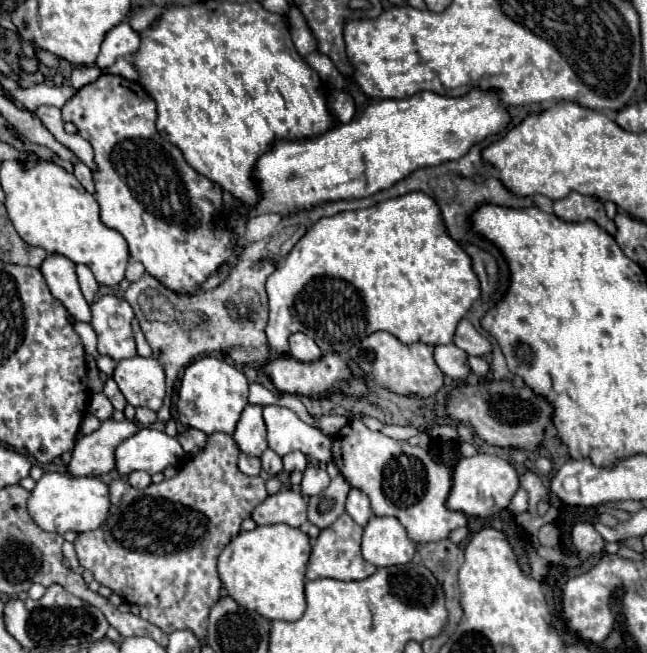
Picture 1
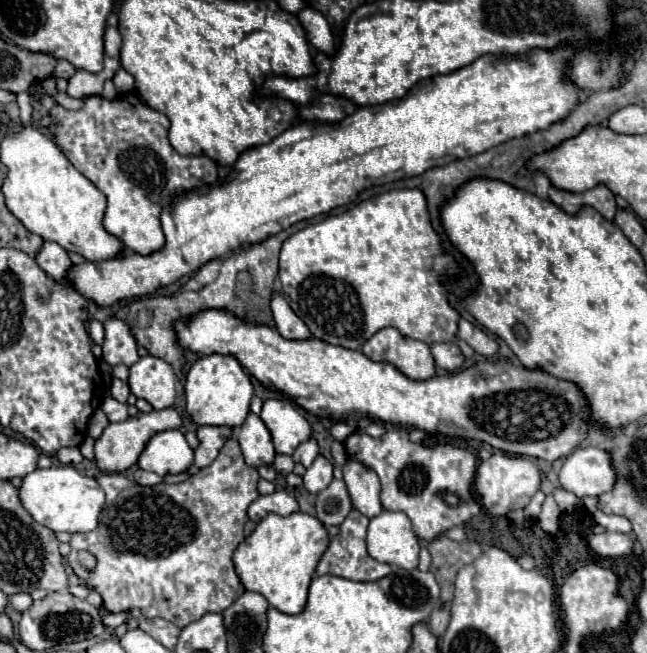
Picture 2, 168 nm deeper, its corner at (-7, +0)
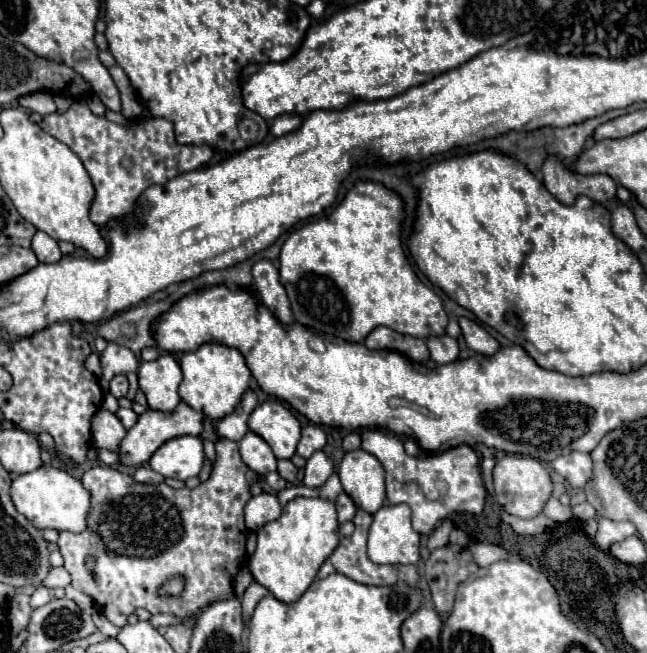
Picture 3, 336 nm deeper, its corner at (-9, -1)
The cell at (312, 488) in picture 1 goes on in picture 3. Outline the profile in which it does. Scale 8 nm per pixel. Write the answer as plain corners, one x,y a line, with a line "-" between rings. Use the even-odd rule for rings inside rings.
314,452
308,458
308,462
306,462
302,484
304,486
310,486
310,488
318,488
318,486
322,486
328,480
328,476
332,472
334,472
332,460
324,452

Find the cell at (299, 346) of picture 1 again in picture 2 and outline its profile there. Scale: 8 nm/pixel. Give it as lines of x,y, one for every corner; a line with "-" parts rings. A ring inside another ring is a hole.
274,293
270,307
272,307
274,321
276,321
276,329
284,339
298,339
298,341
312,339
306,323
302,323
302,319
290,309
290,305
284,301
280,293

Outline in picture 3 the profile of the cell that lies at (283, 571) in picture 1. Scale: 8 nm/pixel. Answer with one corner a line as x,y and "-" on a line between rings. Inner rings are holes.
296,496
284,506
278,520
268,522
258,530
256,552
248,564
254,580
266,586
282,602
298,600
316,578
322,562
338,546
338,532
340,524
336,520
334,502
324,498

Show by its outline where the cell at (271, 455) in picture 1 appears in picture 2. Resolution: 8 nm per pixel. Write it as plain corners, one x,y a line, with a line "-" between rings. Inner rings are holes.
276,455
276,459
274,459
274,463
272,463
272,467
280,473
280,475
288,475
288,473
292,473
292,469
294,469
294,461
292,461
292,457
290,455

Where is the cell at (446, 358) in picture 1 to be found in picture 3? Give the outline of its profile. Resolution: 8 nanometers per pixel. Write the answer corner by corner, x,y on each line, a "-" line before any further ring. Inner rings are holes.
448,334
428,336
426,344
430,350
430,358
436,364
448,364
448,362
454,362
458,358
458,342
456,342
456,338
452,338

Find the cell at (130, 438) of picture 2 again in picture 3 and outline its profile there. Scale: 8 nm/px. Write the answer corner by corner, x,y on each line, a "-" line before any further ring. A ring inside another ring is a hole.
180,402
174,412
158,412
158,410
146,410
140,414
134,428
128,430
126,438
120,444
120,460
128,466
140,466
150,460
150,456
166,442
178,436
198,436
204,430
204,414
190,408
186,402

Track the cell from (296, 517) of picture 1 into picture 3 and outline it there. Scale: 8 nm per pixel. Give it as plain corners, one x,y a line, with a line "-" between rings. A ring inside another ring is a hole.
262,492
258,496
252,496
250,502
244,508
246,526
252,532
256,532
264,524
280,518
280,514
282,514
282,506
280,506
278,498
274,494
268,494
268,492

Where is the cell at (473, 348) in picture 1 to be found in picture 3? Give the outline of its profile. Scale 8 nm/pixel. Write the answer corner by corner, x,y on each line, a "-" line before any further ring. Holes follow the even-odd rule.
460,318
460,328
464,334
464,340
468,344
468,348
472,348
478,354
494,354
500,344
496,342
496,338
492,338
480,324
476,324
474,320
468,318

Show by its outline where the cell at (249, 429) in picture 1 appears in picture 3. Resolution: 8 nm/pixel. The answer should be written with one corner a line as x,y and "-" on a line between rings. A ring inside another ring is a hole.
248,432
240,440
240,454
242,454
244,464
252,472
256,472
260,478
276,470
276,456
272,454
272,448
254,432

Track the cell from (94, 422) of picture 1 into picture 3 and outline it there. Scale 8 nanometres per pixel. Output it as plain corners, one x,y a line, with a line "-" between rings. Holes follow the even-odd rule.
100,408
92,418
92,444
96,448
106,448
118,452
120,440
126,436
126,428
120,424
116,414

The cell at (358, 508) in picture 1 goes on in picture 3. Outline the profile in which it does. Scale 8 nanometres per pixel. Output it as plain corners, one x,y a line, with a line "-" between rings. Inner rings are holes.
362,448
346,452
344,460
340,462
338,476
344,492
354,500
358,508
374,514
378,508
384,506
384,468
376,456
368,454

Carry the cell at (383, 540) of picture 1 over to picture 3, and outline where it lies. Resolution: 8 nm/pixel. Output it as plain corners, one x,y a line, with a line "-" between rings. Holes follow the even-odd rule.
384,504
368,534
368,556
376,564
416,564
420,534
410,524
408,504

